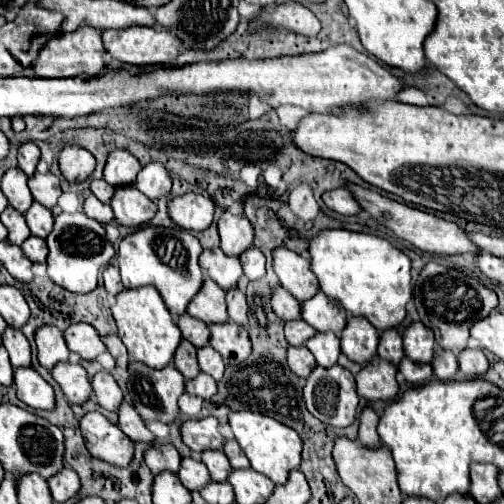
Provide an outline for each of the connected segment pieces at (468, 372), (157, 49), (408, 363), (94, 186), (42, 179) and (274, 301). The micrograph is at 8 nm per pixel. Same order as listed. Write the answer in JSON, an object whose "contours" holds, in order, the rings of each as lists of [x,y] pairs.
{"contours":[[[[468,346],[468,348],[464,348],[460,352],[458,366],[464,372],[464,376],[474,378],[474,376],[484,376],[486,370],[488,370],[488,366],[490,366],[490,362],[488,362],[488,358],[484,356],[484,352],[480,348]]],[[[158,28],[104,30],[102,36],[110,56],[132,66],[168,66],[182,48],[178,36]]],[[[402,358],[402,362],[398,364],[398,370],[404,374],[404,378],[410,384],[422,384],[432,376],[432,366],[430,364],[412,362],[410,358]]],[[[92,180],[90,190],[100,202],[106,202],[106,204],[110,202],[110,196],[114,196],[114,186],[110,186],[106,180]]],[[[34,172],[34,176],[28,180],[28,188],[30,188],[34,200],[46,208],[54,208],[58,196],[62,194],[60,178],[54,176],[52,172],[46,172],[46,174]]],[[[282,286],[274,288],[270,304],[272,304],[274,314],[278,318],[282,318],[282,320],[296,320],[296,318],[300,318],[300,302],[290,292],[286,292]]]]}

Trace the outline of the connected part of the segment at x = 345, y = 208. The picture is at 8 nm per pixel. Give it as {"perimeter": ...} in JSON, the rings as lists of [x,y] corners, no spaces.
{"perimeter":[[[336,188],[334,192],[326,192],[324,202],[326,202],[328,208],[332,208],[338,214],[344,214],[344,216],[354,216],[354,214],[358,214],[362,210],[358,206],[354,194],[348,188]]]}

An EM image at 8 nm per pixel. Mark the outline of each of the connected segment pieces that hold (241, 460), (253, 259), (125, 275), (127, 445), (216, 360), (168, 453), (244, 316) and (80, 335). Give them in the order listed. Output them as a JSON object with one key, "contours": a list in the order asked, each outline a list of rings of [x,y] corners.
{"contours":[[[[226,440],[222,450],[224,450],[224,454],[228,456],[232,468],[246,468],[246,466],[250,466],[250,462],[246,460],[246,456],[244,456],[244,452],[242,452],[242,448],[238,446],[236,440]]],[[[248,248],[240,254],[240,264],[244,268],[244,274],[248,280],[258,280],[266,274],[266,258],[258,248]]],[[[144,226],[122,238],[118,248],[118,266],[122,274],[124,288],[154,286],[174,318],[186,312],[186,304],[202,286],[204,272],[198,266],[198,256],[202,246],[194,234],[182,228],[162,228],[162,226]]],[[[88,412],[86,416],[82,416],[80,432],[84,436],[88,452],[94,458],[120,468],[130,464],[134,454],[132,440],[128,440],[128,436],[100,412]]],[[[204,346],[204,348],[198,348],[198,364],[200,364],[200,370],[210,374],[214,380],[220,380],[224,376],[224,360],[222,356],[212,348],[212,346]]],[[[152,444],[144,452],[144,462],[152,470],[152,474],[158,474],[162,470],[178,472],[180,468],[180,454],[172,444]]],[[[232,288],[226,292],[226,304],[228,304],[228,316],[232,322],[246,326],[248,324],[248,306],[246,306],[246,296],[238,290]]],[[[72,324],[64,332],[64,340],[68,344],[68,350],[82,360],[94,360],[98,354],[106,350],[102,344],[98,332],[90,324]]]]}

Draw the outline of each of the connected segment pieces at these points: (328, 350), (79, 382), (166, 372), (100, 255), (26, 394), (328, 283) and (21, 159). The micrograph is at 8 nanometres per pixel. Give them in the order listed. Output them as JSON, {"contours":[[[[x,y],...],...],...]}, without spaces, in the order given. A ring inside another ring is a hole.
{"contours":[[[[316,332],[308,342],[308,350],[314,354],[316,362],[324,368],[330,368],[336,364],[340,356],[340,340],[334,332]]],[[[58,362],[50,374],[60,384],[68,402],[86,402],[90,398],[90,376],[78,362]]],[[[130,360],[128,372],[130,372],[128,394],[132,396],[132,404],[138,410],[138,414],[144,420],[160,420],[160,422],[166,422],[166,424],[174,422],[176,416],[178,416],[178,412],[180,412],[176,402],[178,402],[180,394],[184,392],[184,378],[174,368],[174,364],[168,364],[162,370],[152,370],[146,364],[142,364],[142,362]]],[[[84,212],[58,214],[54,220],[52,232],[46,236],[46,242],[38,236],[30,236],[20,246],[32,262],[46,262],[48,256],[48,276],[62,288],[78,294],[92,292],[98,282],[98,272],[106,268],[114,256],[114,248],[106,238],[104,226],[94,218],[88,218]],[[48,244],[48,252],[46,252]]],[[[14,368],[14,384],[26,406],[36,410],[54,408],[54,390],[34,368]]],[[[322,230],[310,240],[310,270],[318,278],[320,290],[332,300],[340,302],[340,306],[352,316],[364,316],[374,324],[376,330],[386,330],[390,326],[398,326],[406,316],[406,304],[412,298],[410,288],[410,258],[394,248],[388,240],[372,234],[350,232],[350,230]]],[[[24,142],[18,148],[18,168],[24,170],[26,176],[32,176],[32,172],[36,170],[38,160],[40,160],[40,150],[34,142]]]]}

